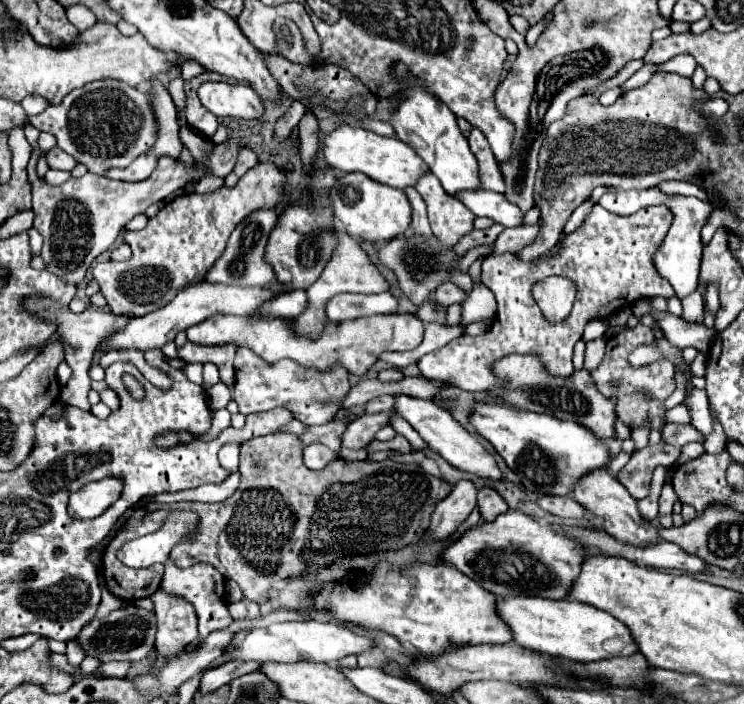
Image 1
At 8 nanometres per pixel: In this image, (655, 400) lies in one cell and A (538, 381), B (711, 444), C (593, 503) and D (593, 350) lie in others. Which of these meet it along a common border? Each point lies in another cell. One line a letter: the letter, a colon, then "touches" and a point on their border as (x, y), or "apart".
A: touches (603, 395)
B: apart
C: apart
D: touches (603, 356)

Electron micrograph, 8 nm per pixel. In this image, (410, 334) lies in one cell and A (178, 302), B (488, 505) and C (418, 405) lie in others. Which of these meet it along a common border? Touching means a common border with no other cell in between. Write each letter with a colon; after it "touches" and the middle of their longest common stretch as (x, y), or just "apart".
A: touches (214, 314)
B: apart
C: apart

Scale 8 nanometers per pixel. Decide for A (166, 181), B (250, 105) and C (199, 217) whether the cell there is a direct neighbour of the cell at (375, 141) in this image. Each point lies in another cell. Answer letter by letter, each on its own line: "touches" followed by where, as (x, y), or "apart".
A: apart
B: apart
C: apart

